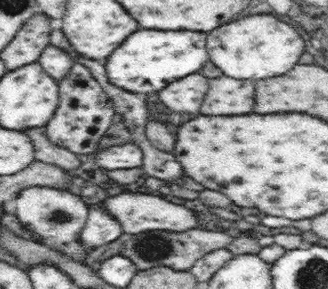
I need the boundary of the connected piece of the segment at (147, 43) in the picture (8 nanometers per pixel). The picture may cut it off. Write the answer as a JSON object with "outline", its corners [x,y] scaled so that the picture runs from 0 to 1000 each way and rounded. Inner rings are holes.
{"outline":[[[427,100],[402,114],[366,156],[366,170],[335,183],[335,197],[317,218],[323,218],[323,263],[341,291],[393,318],[451,325],[485,318],[530,273],[604,253],[628,211],[634,211],[628,114]]]}

